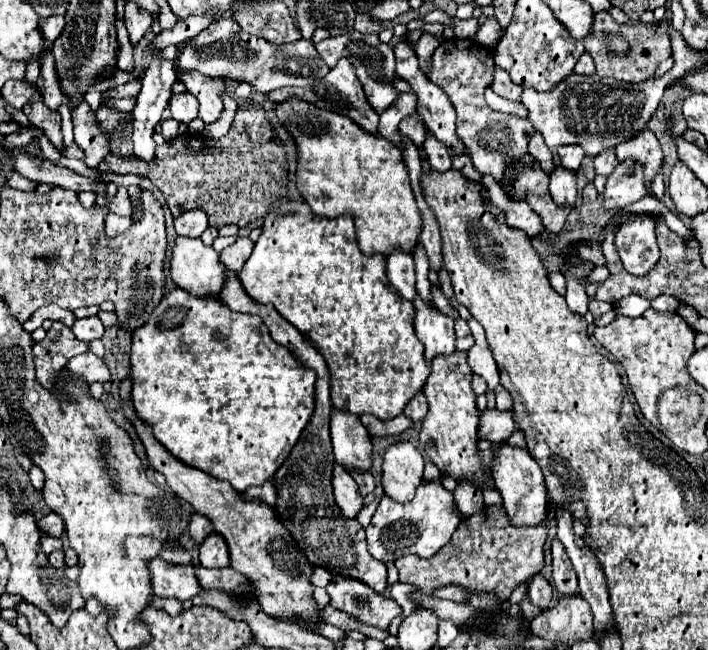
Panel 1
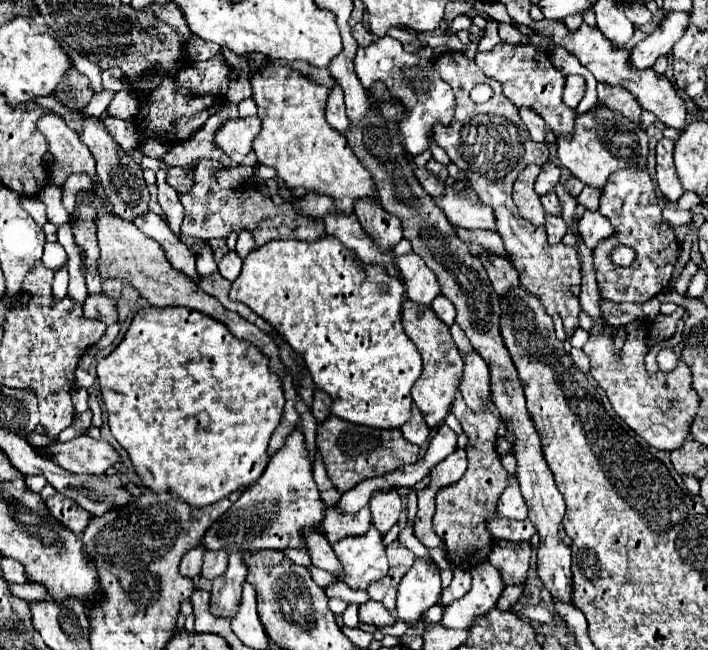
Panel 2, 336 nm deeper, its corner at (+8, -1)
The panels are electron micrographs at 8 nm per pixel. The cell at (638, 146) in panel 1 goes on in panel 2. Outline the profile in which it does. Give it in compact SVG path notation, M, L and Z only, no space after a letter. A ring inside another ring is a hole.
M625 167L615 171L603 191L601 191L601 205L599 211L609 217L613 225L613 235L599 241L593 249L595 255L595 269L597 269L597 287L601 289L603 297L613 303L645 303L655 297L659 291L669 287L669 279L673 273L673 265L677 261L681 245L673 229L663 221L661 207L657 203L655 185L645 167ZM617 245L627 245L635 249L635 261L629 267L613 267L609 255Z

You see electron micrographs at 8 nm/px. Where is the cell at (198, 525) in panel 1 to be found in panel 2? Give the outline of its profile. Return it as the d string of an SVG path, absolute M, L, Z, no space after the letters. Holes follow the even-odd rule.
M197 545L193 547L191 551L187 551L187 555L181 559L181 573L187 575L187 577L197 577L201 573L201 559L203 559L203 553L205 553L205 547L203 545Z

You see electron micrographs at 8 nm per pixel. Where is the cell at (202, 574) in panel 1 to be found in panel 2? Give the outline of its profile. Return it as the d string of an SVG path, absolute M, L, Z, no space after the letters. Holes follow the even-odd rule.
M231 553L227 571L213 579L209 611L215 617L231 619L237 613L241 593L243 593L243 583L247 581L247 573L249 571L247 571L247 565L243 563L241 553Z

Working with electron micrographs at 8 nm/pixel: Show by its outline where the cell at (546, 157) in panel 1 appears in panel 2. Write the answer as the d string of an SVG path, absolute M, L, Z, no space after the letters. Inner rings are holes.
M555 191L545 193L545 195L541 197L541 203L543 203L543 207L545 207L547 213L551 213L551 215L561 215L561 211L559 211L559 199L557 199Z

